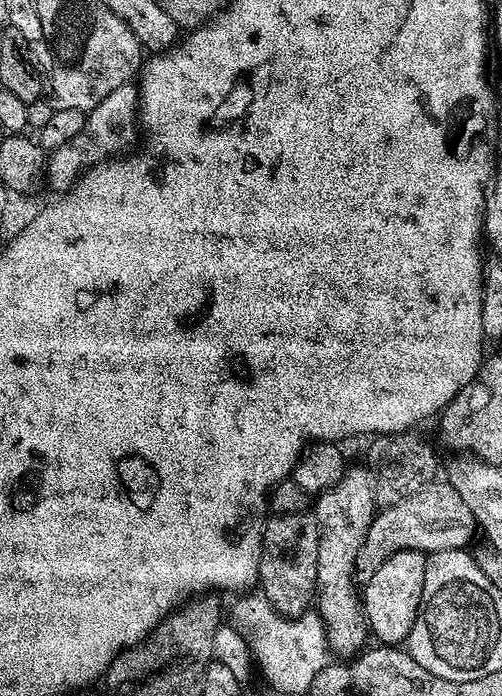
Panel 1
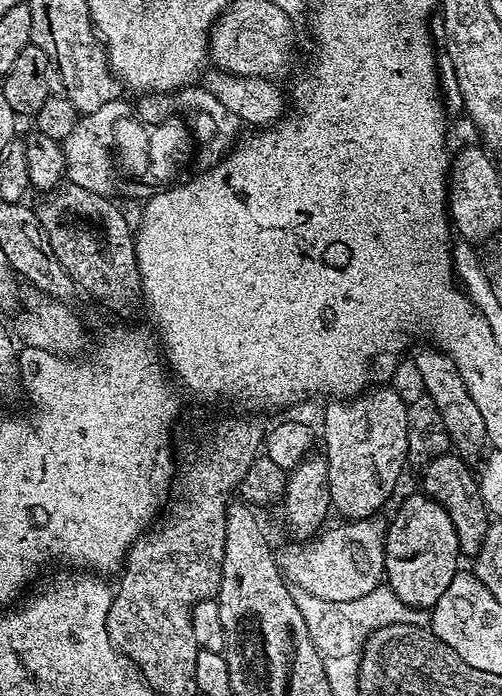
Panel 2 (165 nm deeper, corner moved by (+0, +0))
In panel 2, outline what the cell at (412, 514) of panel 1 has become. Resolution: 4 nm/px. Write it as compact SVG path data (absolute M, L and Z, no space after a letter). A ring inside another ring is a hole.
M379 519L349 520L340 522L337 528L325 527L315 538L307 542L291 542L278 552L278 565L284 579L289 585L316 594L319 598L327 601L345 602L353 601L354 598L365 597L382 584L384 575L384 533L386 531Z

